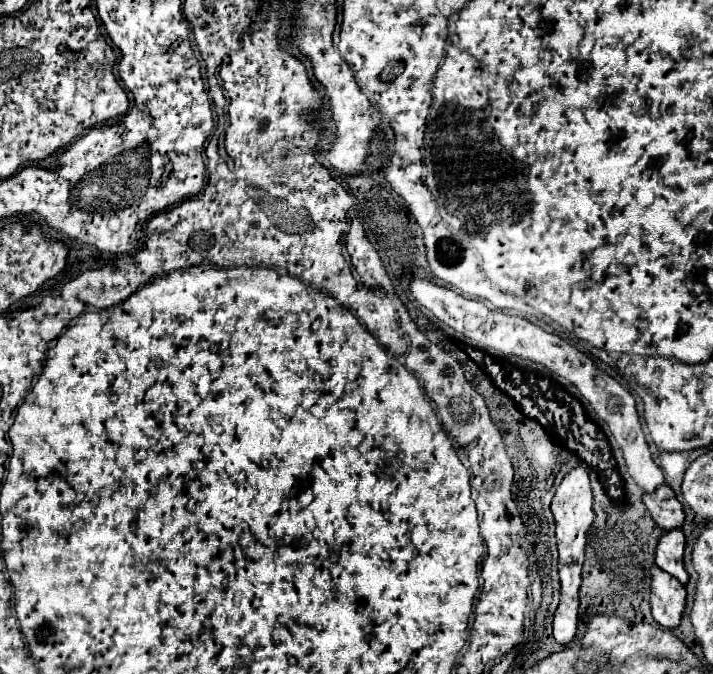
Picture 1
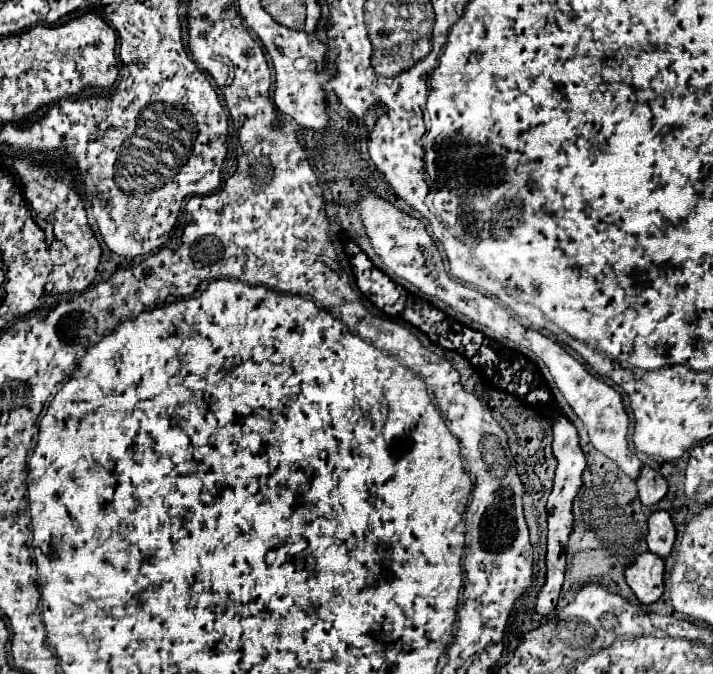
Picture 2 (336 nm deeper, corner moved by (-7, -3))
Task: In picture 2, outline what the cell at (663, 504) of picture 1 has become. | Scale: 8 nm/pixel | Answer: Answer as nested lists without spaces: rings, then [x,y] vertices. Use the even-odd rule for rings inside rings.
[[[642,467],[642,475],[636,481],[636,485],[638,485],[640,501],[646,507],[654,507],[658,501],[664,499],[666,491],[668,491],[666,479],[658,471],[654,471],[652,467]]]

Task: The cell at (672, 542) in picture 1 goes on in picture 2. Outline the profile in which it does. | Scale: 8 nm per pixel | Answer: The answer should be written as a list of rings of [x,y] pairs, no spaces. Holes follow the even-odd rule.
[[[654,511],[650,515],[646,541],[648,541],[648,549],[654,555],[660,555],[660,557],[670,555],[674,541],[676,541],[676,527],[674,527],[668,511]]]

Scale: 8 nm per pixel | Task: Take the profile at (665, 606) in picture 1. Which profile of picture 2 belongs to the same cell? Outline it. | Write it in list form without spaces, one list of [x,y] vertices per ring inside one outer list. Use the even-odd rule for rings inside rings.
[[[642,553],[626,567],[626,583],[640,603],[652,605],[664,593],[664,559],[654,553]]]

